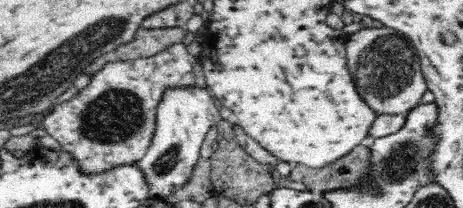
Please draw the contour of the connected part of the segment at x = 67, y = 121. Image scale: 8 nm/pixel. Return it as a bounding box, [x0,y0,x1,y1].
[43,44,195,176]

